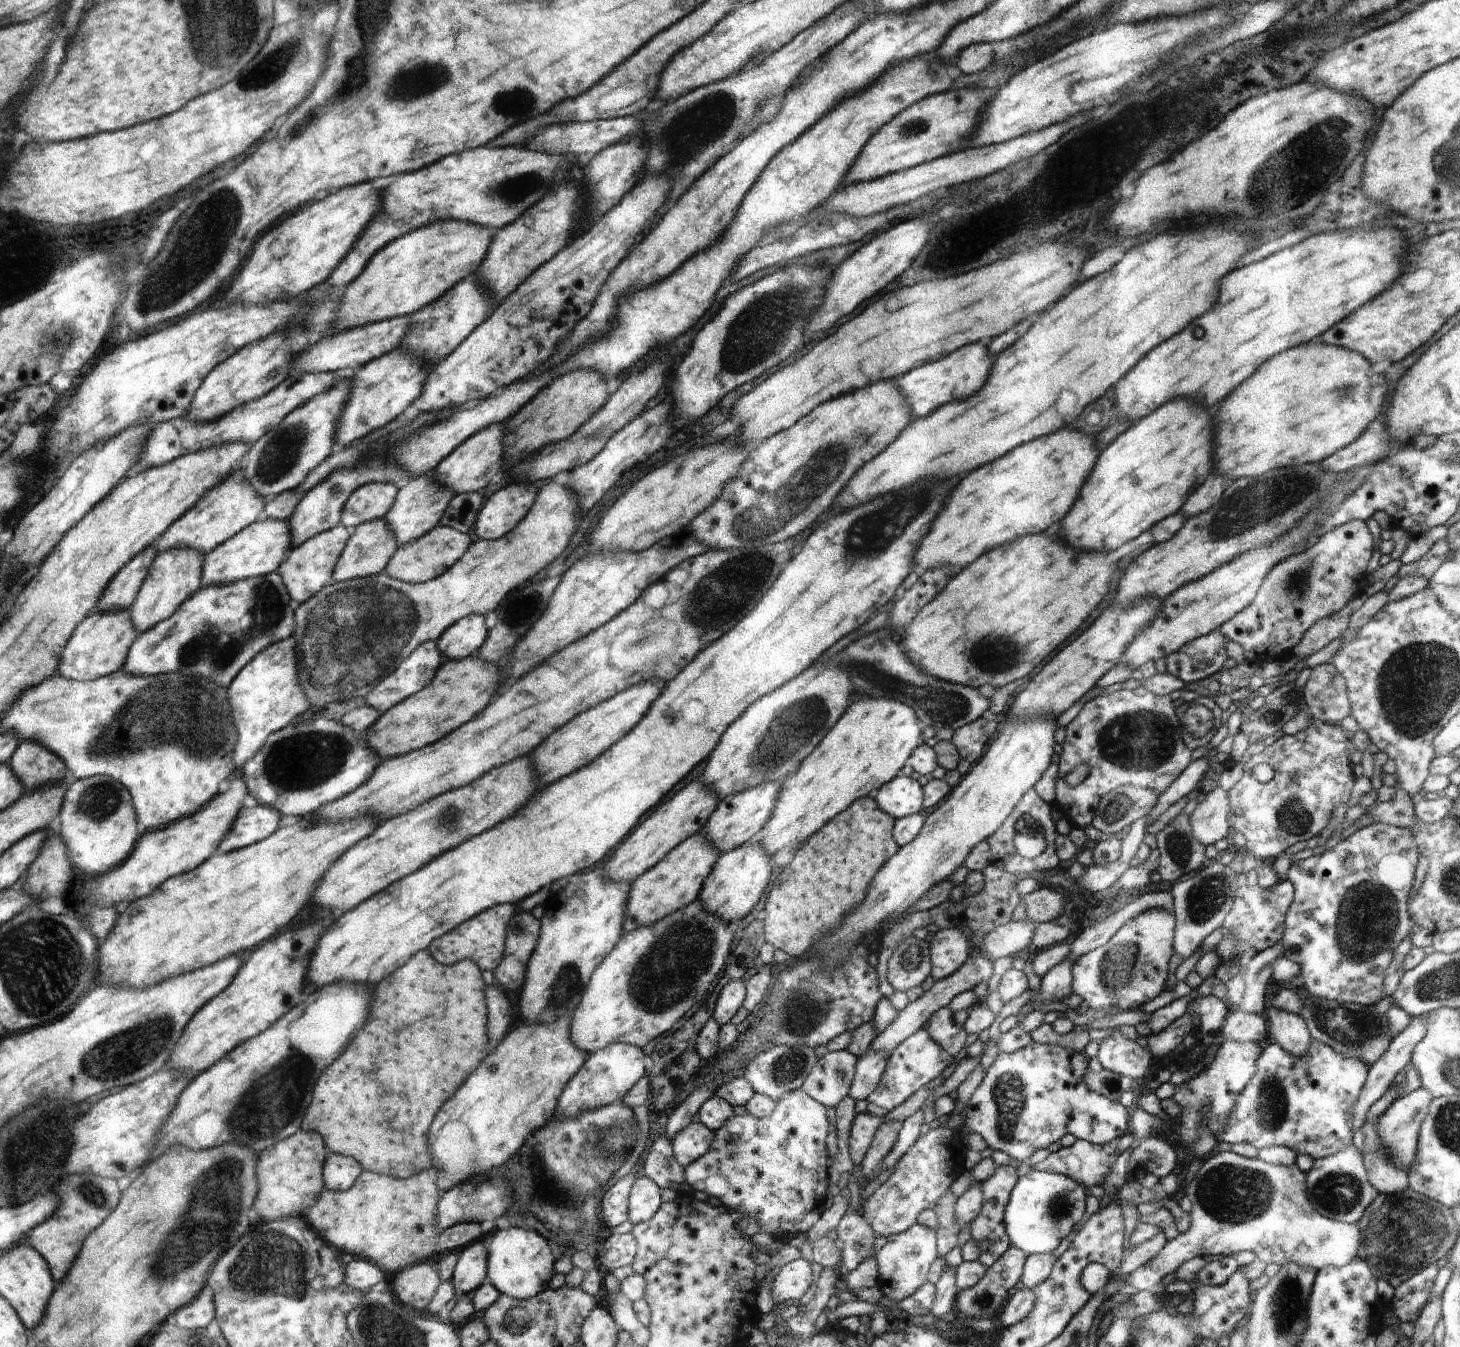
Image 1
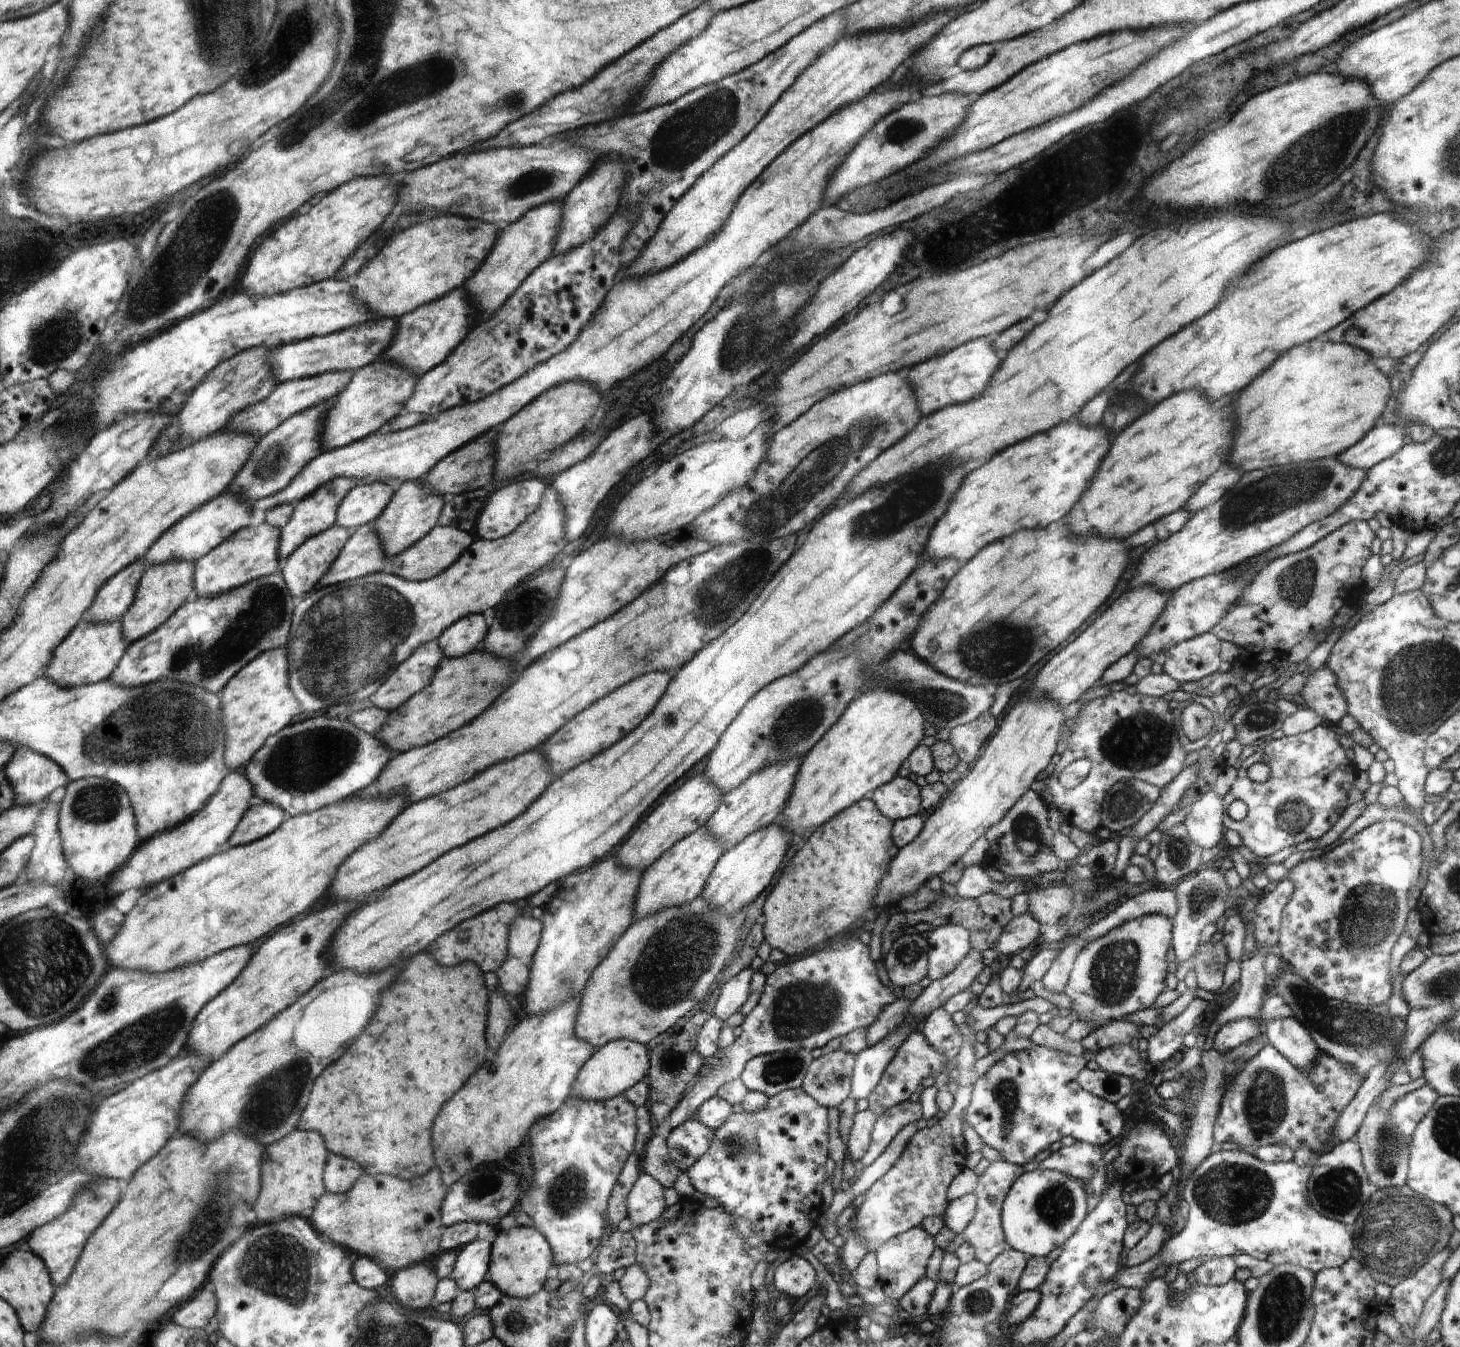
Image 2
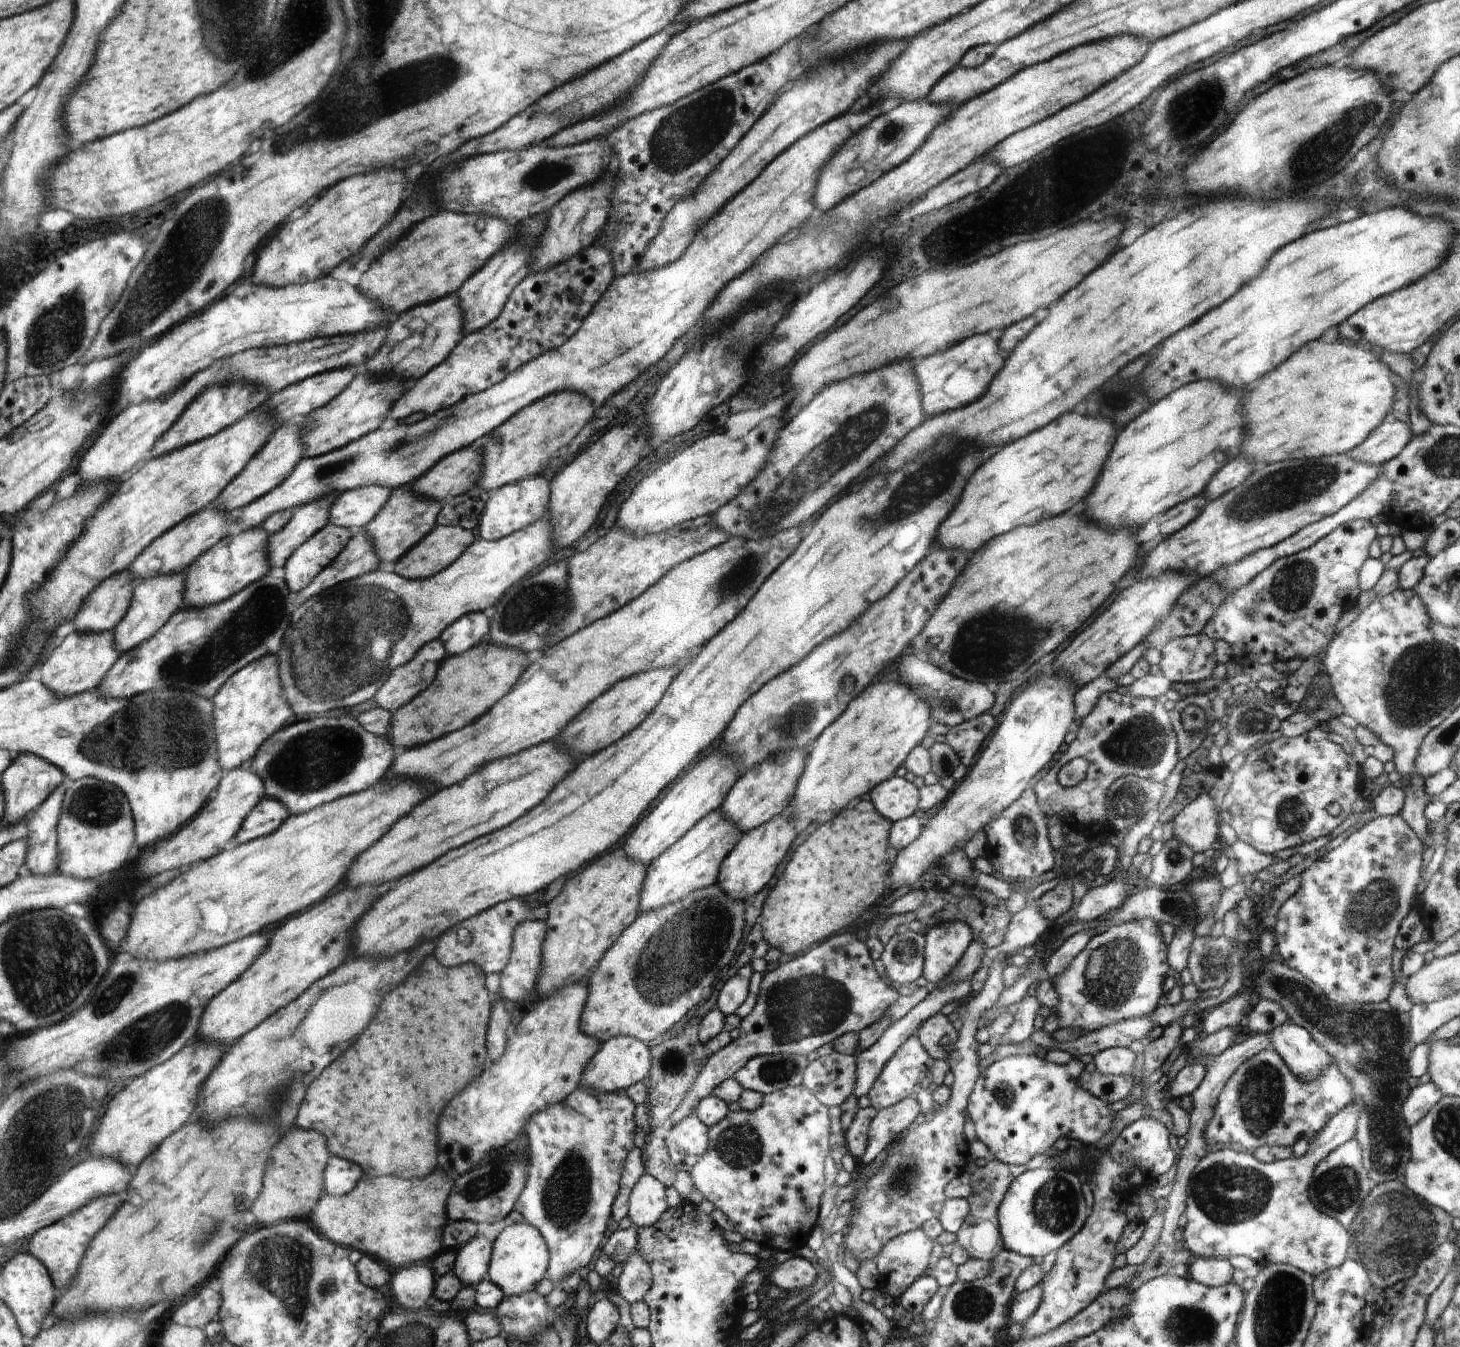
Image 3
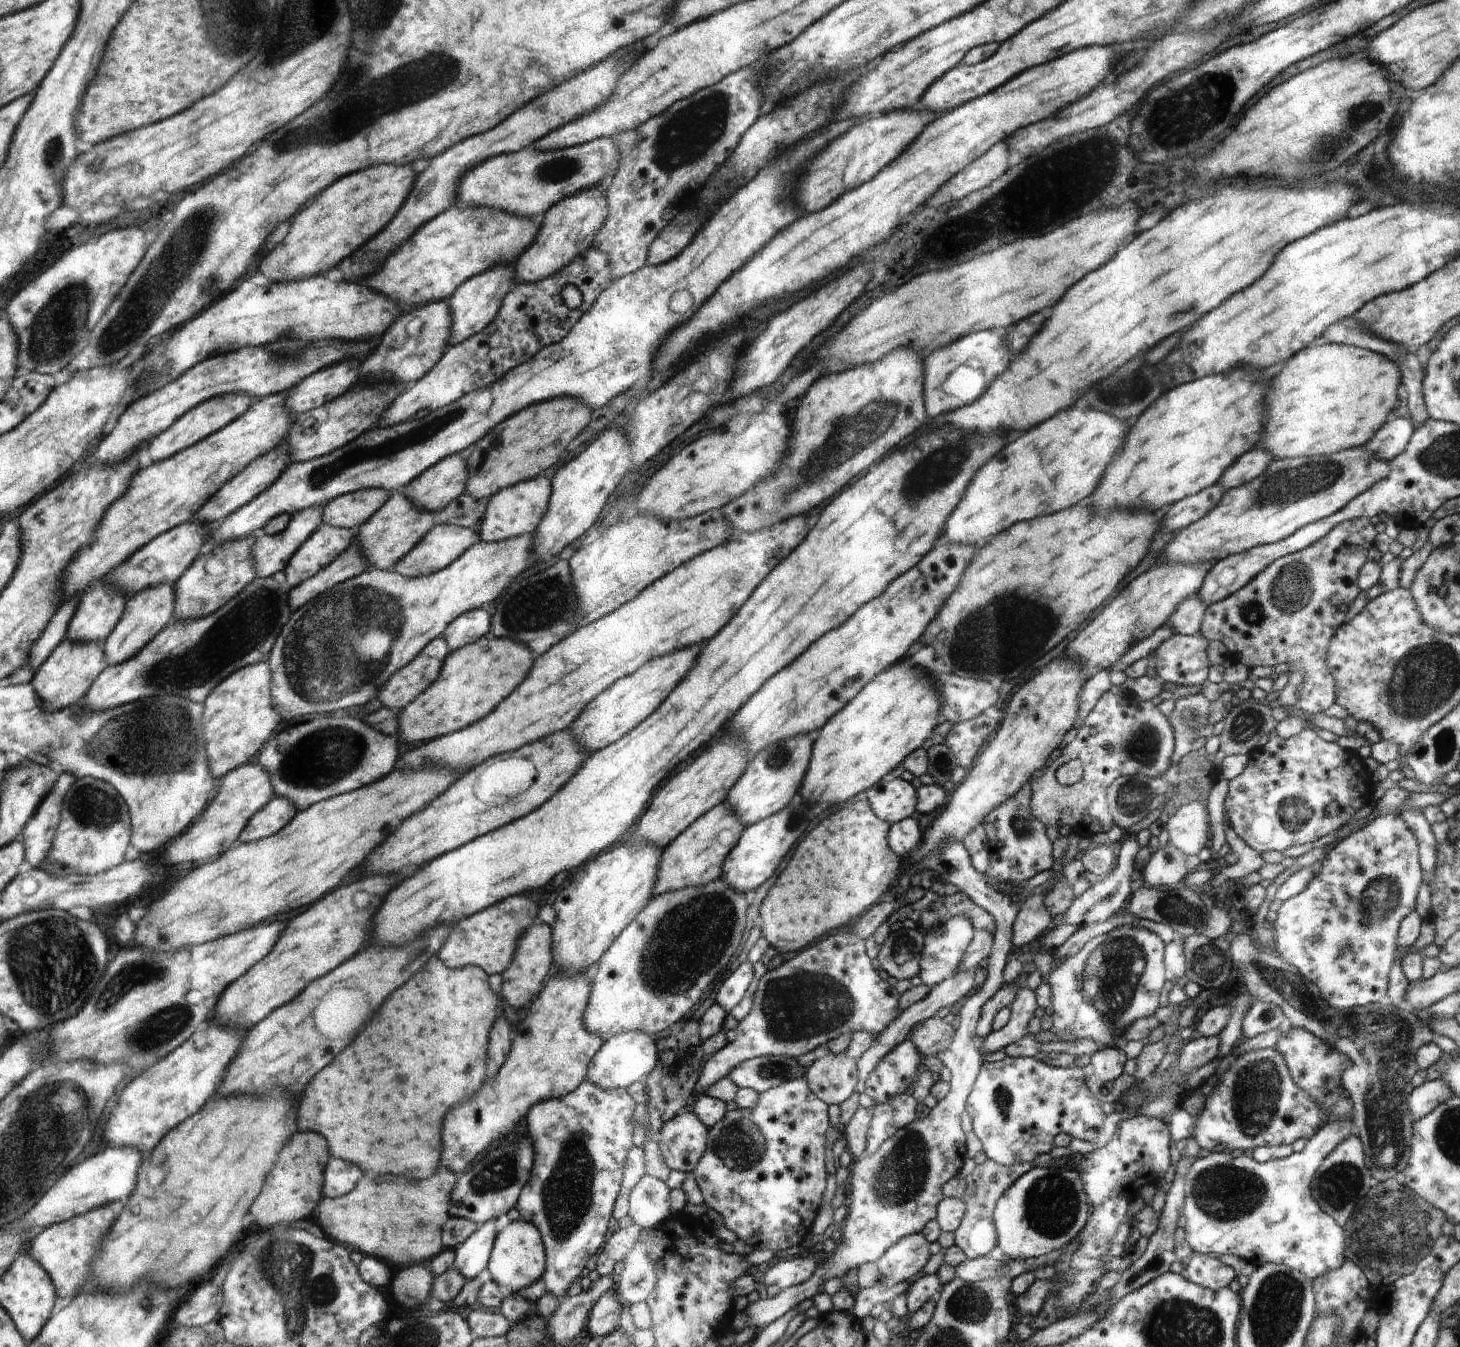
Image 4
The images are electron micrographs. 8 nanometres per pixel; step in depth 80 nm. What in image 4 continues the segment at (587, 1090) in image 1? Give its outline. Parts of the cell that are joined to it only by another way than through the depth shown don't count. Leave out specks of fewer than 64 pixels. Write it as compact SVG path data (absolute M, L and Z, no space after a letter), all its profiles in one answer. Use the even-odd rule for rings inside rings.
M619 1032L605 1040L589 1068L588 1079L603 1089L628 1088L636 1081L643 1081L657 1066L657 1050L647 1034Z

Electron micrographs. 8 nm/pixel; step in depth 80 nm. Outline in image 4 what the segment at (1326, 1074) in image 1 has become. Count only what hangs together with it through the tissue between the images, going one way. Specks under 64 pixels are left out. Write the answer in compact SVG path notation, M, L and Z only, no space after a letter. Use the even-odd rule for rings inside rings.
M1275 1048L1236 1052L1234 1056L1232 1065L1219 1078L1214 1092L1196 1118L1194 1136L1201 1148L1212 1150L1224 1144L1230 1152L1245 1153L1264 1145L1291 1145L1298 1138L1312 1138L1328 1122L1329 1112L1325 1104L1319 1103L1293 1081L1283 1056Z

